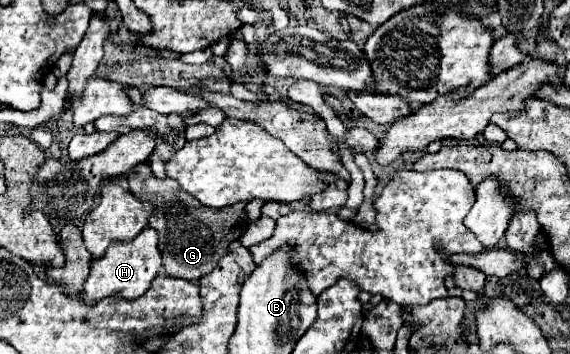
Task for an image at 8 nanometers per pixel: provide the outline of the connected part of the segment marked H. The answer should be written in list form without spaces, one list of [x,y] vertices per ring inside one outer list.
[[[144,227],[132,241],[110,243],[108,251],[100,259],[92,261],[92,269],[80,297],[86,303],[94,303],[110,295],[136,299],[150,287],[152,279],[160,273],[160,269],[162,269],[162,253],[158,251],[158,231],[154,231],[152,227]]]

